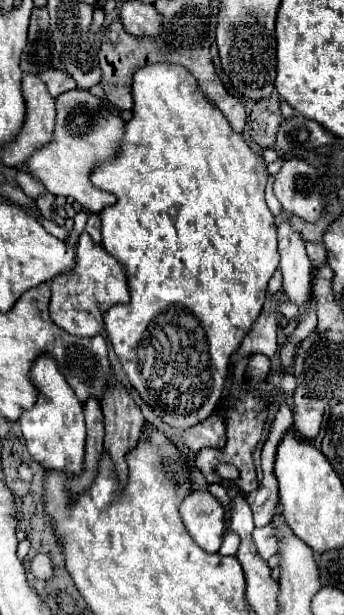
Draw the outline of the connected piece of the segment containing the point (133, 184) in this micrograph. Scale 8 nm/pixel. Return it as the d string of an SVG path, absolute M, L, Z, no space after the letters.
M152 64L146 68L140 68L134 74L134 118L126 124L126 132L122 138L122 150L116 156L116 160L98 166L92 172L92 184L100 190L112 192L118 202L114 206L108 206L100 212L102 218L102 246L112 254L126 270L128 278L128 290L130 290L130 304L118 304L106 310L104 314L104 328L110 338L110 344L132 384L132 388L138 392L138 396L148 404L156 416L160 416L166 424L174 428L190 428L200 422L204 422L214 408L218 406L226 380L228 380L228 366L232 354L240 348L246 332L254 324L254 320L260 316L262 304L266 300L268 292L268 280L272 278L274 270L278 268L280 256L278 256L278 238L276 238L276 222L266 206L264 200L264 186L268 180L266 166L260 164L260 158L248 148L244 138L236 132L232 132L226 116L216 108L200 90L190 72L184 72L184 68L174 64Z

